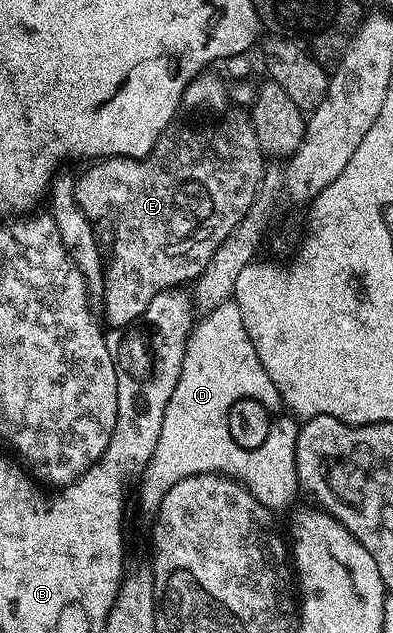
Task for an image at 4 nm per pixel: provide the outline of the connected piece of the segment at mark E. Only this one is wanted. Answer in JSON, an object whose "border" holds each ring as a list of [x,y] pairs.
{"border":[[[228,113],[224,114],[226,117],[222,121],[217,121],[210,129],[201,129],[198,133],[189,125],[183,126],[182,129],[170,128],[157,140],[153,150],[145,157],[107,157],[90,164],[93,166],[85,174],[77,177],[75,199],[81,210],[91,219],[106,217],[113,224],[113,250],[110,253],[108,250],[107,253],[105,296],[103,298],[106,321],[104,324],[109,329],[127,329],[130,325],[140,322],[143,311],[147,311],[147,303],[151,303],[155,295],[159,295],[165,289],[175,289],[196,281],[207,267],[211,255],[215,255],[215,251],[223,243],[223,239],[227,239],[227,235],[231,235],[231,231],[235,231],[235,227],[240,225],[241,220],[247,215],[247,207],[251,207],[251,199],[255,199],[255,191],[259,187],[261,176],[265,173],[267,158],[259,147],[259,139],[255,135],[252,120],[246,114],[244,117],[241,113]]]}

